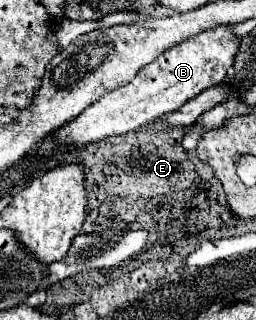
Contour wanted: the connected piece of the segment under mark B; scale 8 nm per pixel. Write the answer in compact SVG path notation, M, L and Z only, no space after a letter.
M219 26L209 32L201 32L195 38L173 46L171 50L163 52L155 62L147 64L137 72L133 82L113 92L107 92L87 110L83 110L77 118L69 120L55 132L55 138L61 140L63 146L77 148L89 142L99 142L107 136L125 134L137 130L145 124L159 120L163 114L171 110L179 110L189 98L195 98L203 90L217 86L225 80L227 72L235 62L235 54L239 50L239 36L233 34L231 26Z

